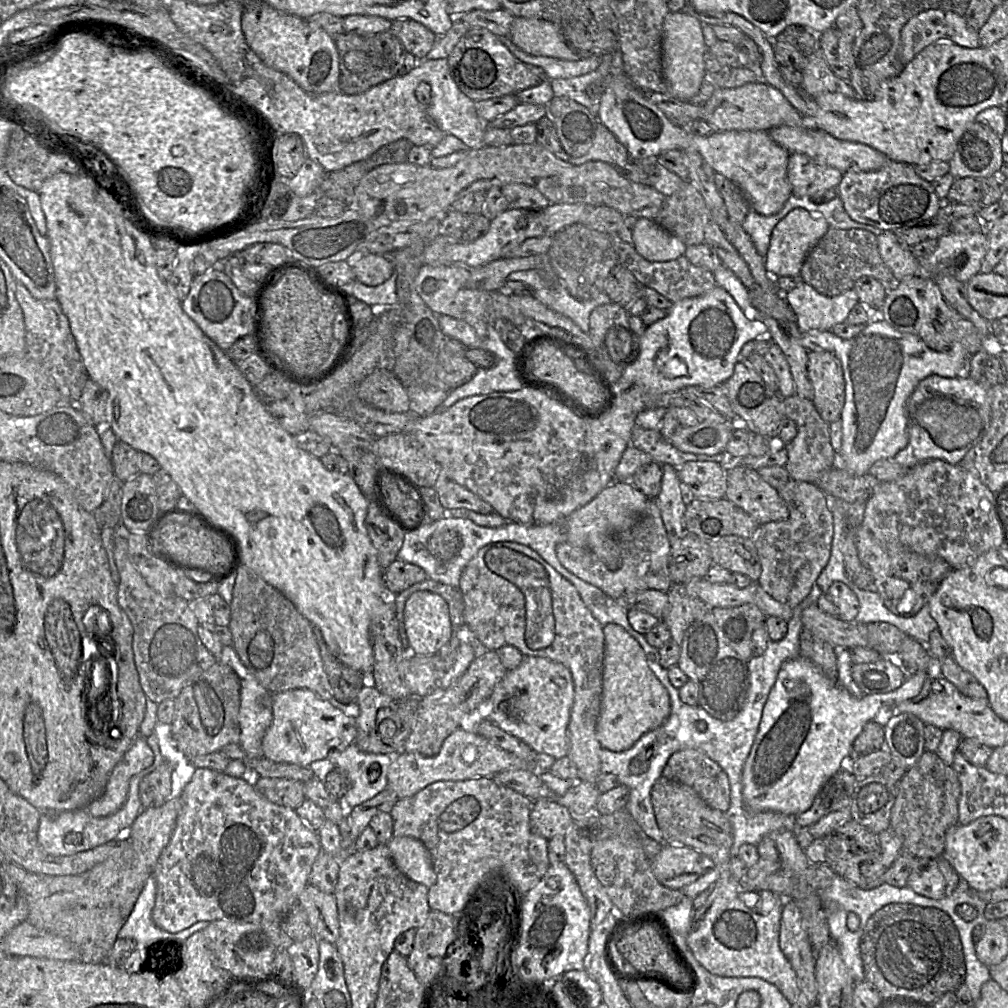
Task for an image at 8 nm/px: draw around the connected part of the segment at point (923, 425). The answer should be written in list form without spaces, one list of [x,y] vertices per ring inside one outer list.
[[[929,375],[921,380],[906,405],[908,444],[893,458],[886,460],[909,468],[931,460],[943,460],[950,464],[960,463],[989,429],[989,386],[984,382],[984,376],[981,381],[973,380],[967,375],[955,378]]]

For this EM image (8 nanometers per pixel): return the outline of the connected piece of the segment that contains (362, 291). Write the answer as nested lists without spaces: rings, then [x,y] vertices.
[[[394,271],[388,280],[378,286],[367,286],[354,280],[342,287],[350,296],[375,309],[380,309],[386,306],[397,305],[396,279],[397,273]]]

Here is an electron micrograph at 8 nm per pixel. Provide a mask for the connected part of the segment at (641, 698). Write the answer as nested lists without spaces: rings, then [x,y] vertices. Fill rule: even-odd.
[[[606,624],[603,631],[602,702],[596,737],[603,748],[622,752],[631,748],[643,734],[661,726],[670,715],[671,703],[667,689],[649,668],[637,640],[619,624]]]

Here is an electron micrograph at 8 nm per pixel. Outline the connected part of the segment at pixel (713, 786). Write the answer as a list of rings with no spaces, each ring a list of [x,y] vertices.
[[[687,748],[673,753],[662,775],[692,787],[714,809],[726,812],[730,806],[728,775],[701,750]]]

